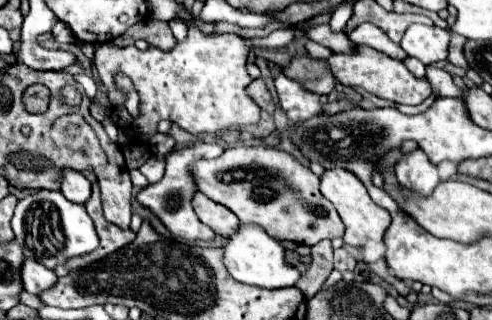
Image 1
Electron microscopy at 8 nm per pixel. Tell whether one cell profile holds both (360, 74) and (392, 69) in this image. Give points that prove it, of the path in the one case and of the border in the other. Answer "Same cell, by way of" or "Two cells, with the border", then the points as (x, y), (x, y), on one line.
Same cell, by way of (360, 69)

